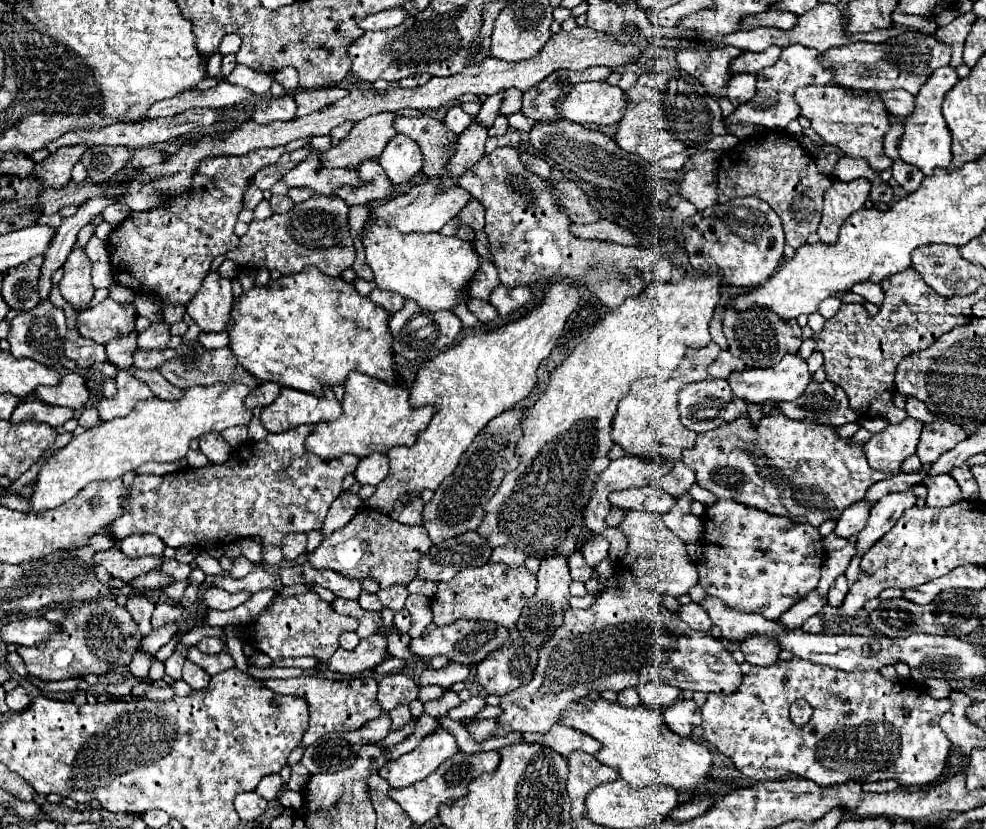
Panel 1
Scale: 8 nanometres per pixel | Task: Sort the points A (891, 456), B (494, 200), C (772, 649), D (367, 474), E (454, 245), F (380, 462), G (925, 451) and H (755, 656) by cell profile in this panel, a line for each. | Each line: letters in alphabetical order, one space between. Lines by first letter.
A
B
C H
D F
E
G

